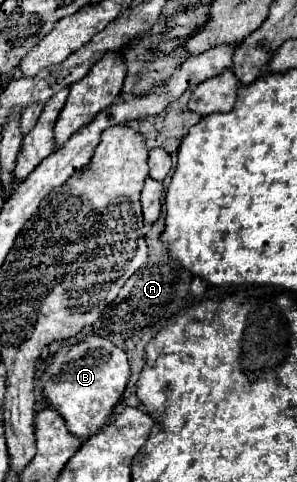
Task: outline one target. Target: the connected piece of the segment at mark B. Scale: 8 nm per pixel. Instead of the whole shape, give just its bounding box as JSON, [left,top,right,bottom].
[42,336,130,438]

